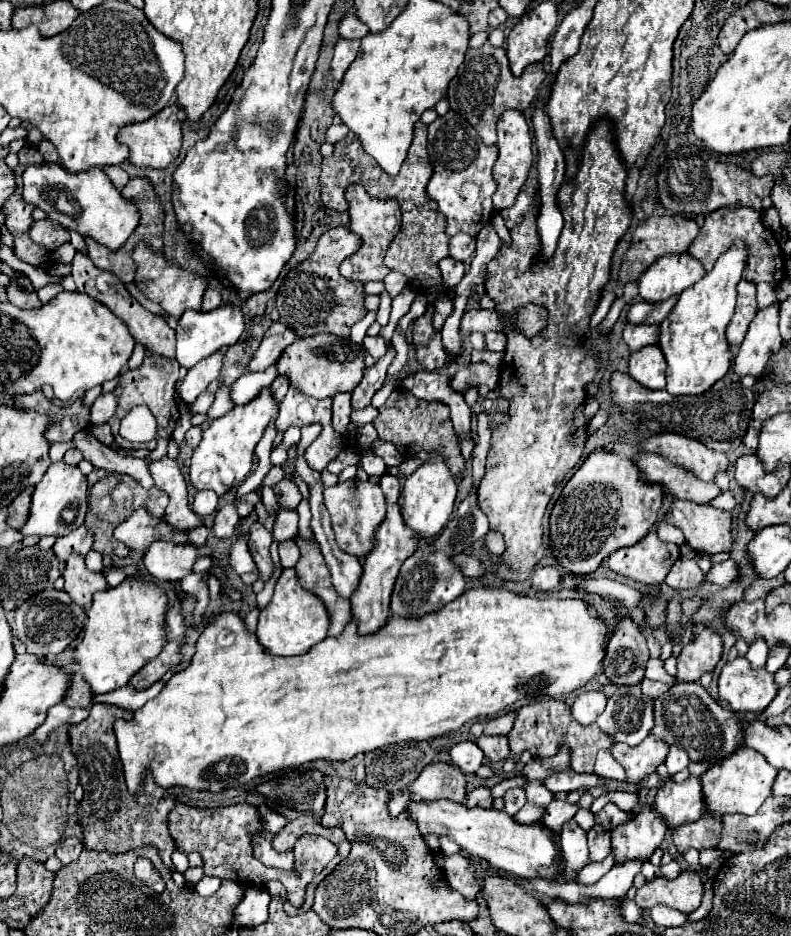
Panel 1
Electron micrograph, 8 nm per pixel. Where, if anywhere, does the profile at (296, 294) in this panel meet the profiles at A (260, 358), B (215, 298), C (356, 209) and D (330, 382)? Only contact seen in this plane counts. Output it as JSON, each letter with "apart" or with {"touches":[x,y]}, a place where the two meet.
{"A":{"touches":[288,326]},"B":"apart","C":{"touches":[349,256]},"D":{"touches":[323,333]}}

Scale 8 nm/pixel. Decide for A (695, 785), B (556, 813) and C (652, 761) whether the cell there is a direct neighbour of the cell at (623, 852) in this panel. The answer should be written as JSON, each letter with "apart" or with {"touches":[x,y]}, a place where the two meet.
{"A":{"touches":[661,817]},"B":"apart","C":"apart"}

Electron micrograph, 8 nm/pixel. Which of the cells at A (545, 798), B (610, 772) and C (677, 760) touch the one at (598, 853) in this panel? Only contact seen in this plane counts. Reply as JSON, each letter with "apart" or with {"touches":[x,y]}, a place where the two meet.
{"A":"apart","B":"apart","C":"apart"}

